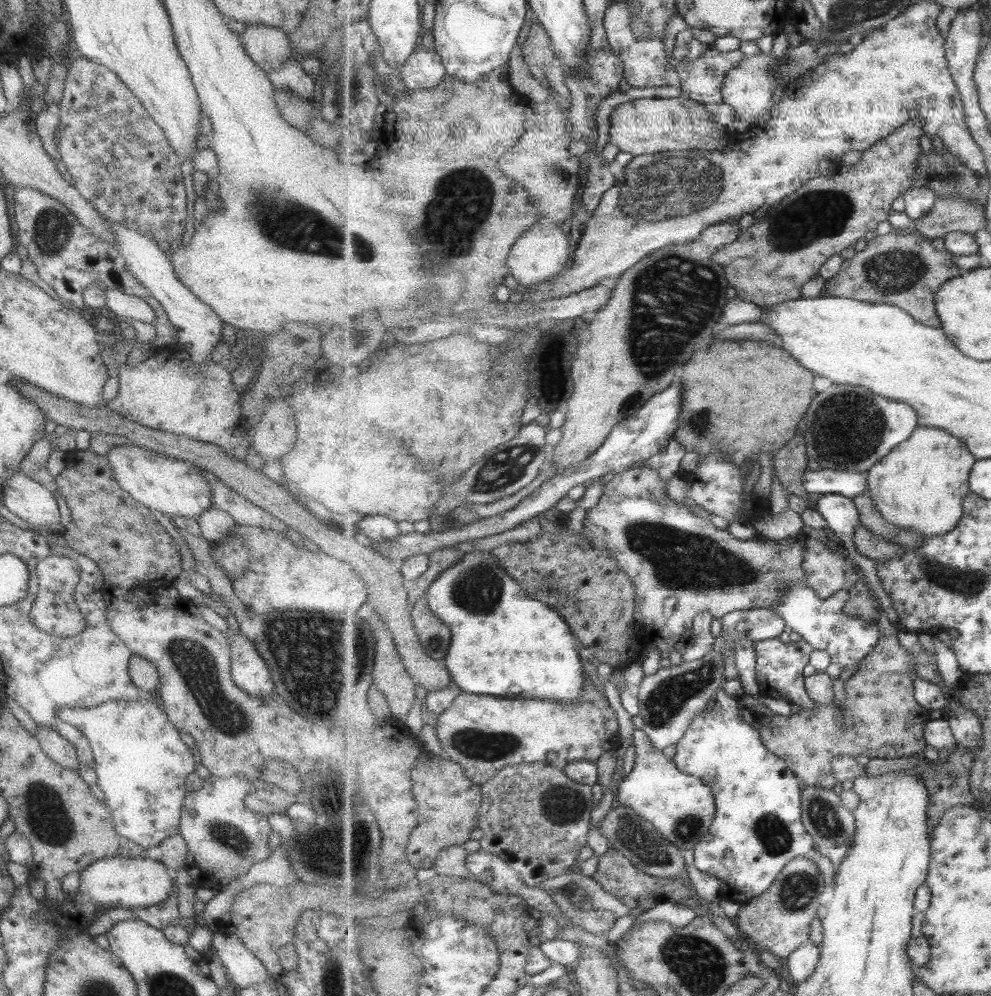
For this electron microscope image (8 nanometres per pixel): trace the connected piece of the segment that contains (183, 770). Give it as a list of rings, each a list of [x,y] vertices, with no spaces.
[[[153,694],[135,701],[110,700],[91,708],[63,707],[56,712],[57,716],[67,725],[79,729],[88,740],[92,751],[96,786],[104,795],[102,803],[119,837],[127,838],[143,850],[158,846],[159,842],[179,833],[180,815],[186,788],[186,777],[194,773],[195,762],[188,748],[181,739],[179,731],[167,719],[165,711],[155,703]]]

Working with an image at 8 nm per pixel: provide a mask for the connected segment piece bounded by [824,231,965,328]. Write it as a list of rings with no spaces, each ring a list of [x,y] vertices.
[[[898,231],[885,236],[874,234],[867,239],[863,251],[845,259],[837,276],[824,280],[825,295],[899,306],[919,322],[942,328],[936,310],[936,295],[949,280],[965,273],[953,264],[954,255],[947,249],[937,250],[929,238],[920,234]]]

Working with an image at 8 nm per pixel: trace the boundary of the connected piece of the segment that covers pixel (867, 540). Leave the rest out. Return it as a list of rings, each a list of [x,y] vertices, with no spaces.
[[[862,523],[855,528],[855,541],[858,552],[876,562],[889,560],[893,556],[901,556],[906,552],[906,548],[903,545],[889,543],[885,538],[881,538],[880,535],[873,534],[871,530],[867,530],[867,526]]]

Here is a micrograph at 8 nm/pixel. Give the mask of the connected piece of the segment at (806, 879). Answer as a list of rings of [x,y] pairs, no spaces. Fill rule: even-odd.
[[[803,857],[791,860],[766,894],[740,904],[737,913],[739,933],[754,947],[769,950],[778,958],[788,959],[795,950],[811,940],[811,927],[815,917],[819,916],[823,890],[825,880],[819,874],[814,860]]]

